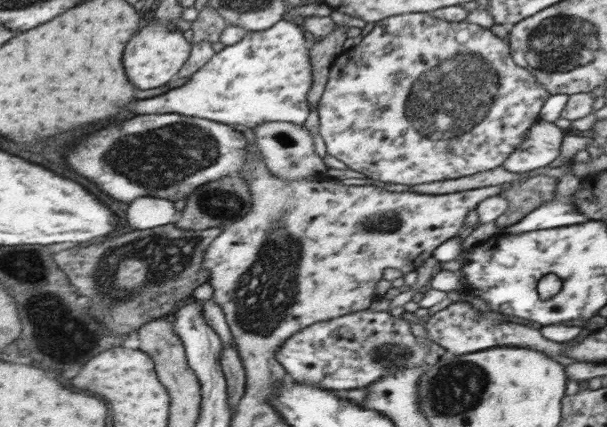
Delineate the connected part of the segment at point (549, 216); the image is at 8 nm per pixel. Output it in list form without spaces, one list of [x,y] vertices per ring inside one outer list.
[[[568,172],[559,177],[553,201],[545,202],[545,205],[531,211],[527,217],[524,217],[515,225],[502,229],[500,233],[515,235],[521,233],[521,231],[535,231],[535,229],[547,229],[547,227],[573,225],[573,223],[588,221],[588,217],[579,212],[573,201],[573,195],[578,193],[582,180],[583,177]]]

